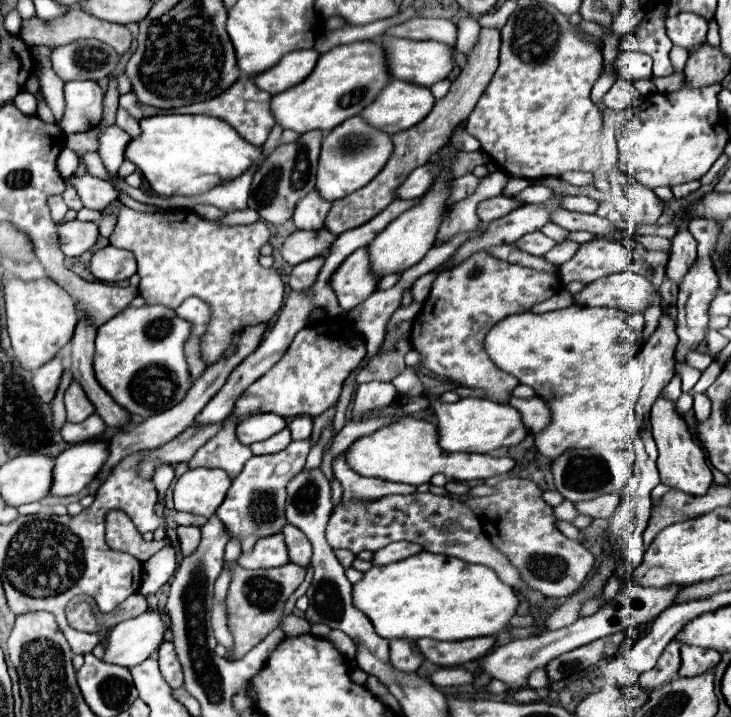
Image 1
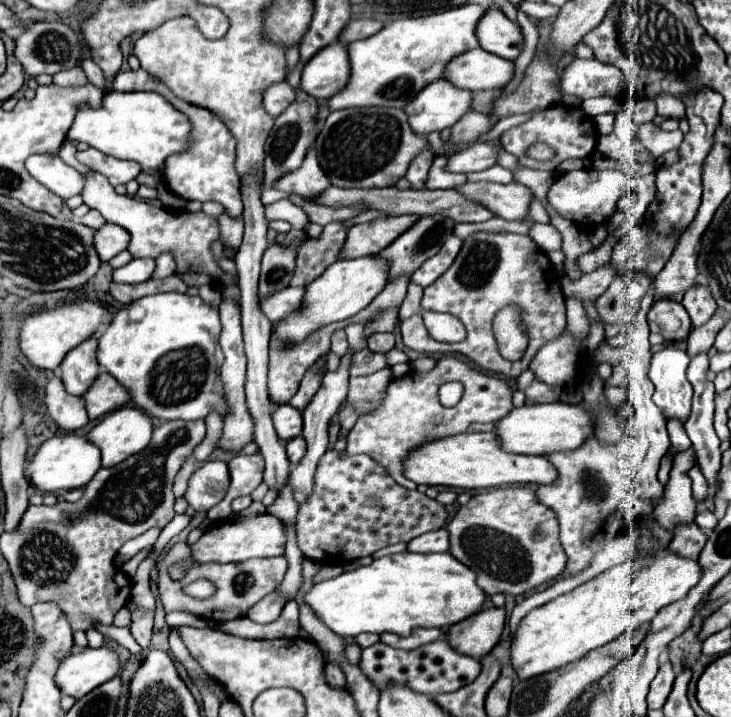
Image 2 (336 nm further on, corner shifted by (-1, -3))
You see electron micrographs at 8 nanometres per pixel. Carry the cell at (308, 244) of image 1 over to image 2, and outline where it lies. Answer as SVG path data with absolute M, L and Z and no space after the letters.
M400 215L350 227L338 259L354 259L360 255L380 253L396 239L396 235L400 235L400 231L406 231L416 219L418 215Z

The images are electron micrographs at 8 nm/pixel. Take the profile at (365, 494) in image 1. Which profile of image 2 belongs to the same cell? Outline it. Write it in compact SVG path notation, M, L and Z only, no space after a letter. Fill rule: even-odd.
M454 357L440 359L438 365L426 375L418 375L414 371L410 373L412 375L398 377L388 385L388 395L382 407L358 417L356 425L352 427L346 439L346 455L368 455L378 465L382 465L398 485L406 489L416 489L416 483L408 481L402 475L404 455L420 443L464 433L470 423L496 423L512 409L512 391L502 379L484 375L472 369L468 363L462 363ZM446 381L460 381L464 385L464 395L460 403L454 407L444 407L438 401L438 387Z

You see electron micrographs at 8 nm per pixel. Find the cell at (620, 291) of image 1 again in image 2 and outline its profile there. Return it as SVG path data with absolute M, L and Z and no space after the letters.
M658 299L650 309L650 331L668 341L686 339L690 333L690 317L682 303L674 299Z

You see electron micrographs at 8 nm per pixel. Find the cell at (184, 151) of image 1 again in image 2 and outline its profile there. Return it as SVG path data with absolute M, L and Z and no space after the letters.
M110 91L106 93L104 105L100 109L80 107L68 131L70 141L84 141L90 147L102 151L104 155L136 161L142 167L142 173L152 175L158 181L156 185L158 201L164 207L172 207L172 209L184 209L186 201L166 187L164 163L170 155L176 155L188 149L190 135L192 135L192 123L188 121L184 113L174 109L162 95L142 93L142 91L136 91L136 93Z

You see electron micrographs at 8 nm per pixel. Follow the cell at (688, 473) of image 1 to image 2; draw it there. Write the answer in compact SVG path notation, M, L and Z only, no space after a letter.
M666 347L664 351L654 353L650 363L648 377L656 385L654 403L662 409L666 421L680 421L682 425L690 417L694 389L686 379L688 355L680 349Z

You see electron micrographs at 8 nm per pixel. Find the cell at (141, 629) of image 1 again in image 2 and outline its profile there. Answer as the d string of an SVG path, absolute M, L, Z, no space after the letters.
M86 647L84 651L72 653L68 659L64 659L56 673L56 683L62 693L80 699L118 673L120 657L114 649Z

